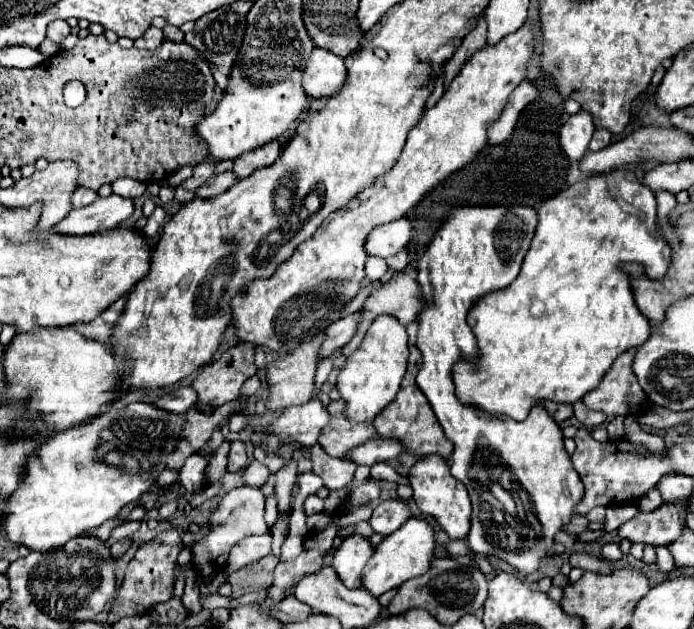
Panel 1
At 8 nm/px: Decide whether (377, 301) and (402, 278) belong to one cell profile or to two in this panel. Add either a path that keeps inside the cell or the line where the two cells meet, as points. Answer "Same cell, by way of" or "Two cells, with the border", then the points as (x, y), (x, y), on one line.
Same cell, by way of (395, 296)

